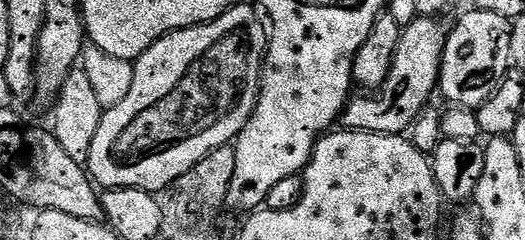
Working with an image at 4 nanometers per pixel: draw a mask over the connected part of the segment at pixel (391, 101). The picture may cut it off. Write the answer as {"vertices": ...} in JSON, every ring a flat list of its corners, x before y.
{"vertices":[[413,17,409,24,406,22,393,64,380,91,361,97,365,99,350,98,343,112,344,126,350,131,370,131,380,135,408,132,413,122,430,106,429,98,438,90,446,34,446,28,441,28,437,17]]}

